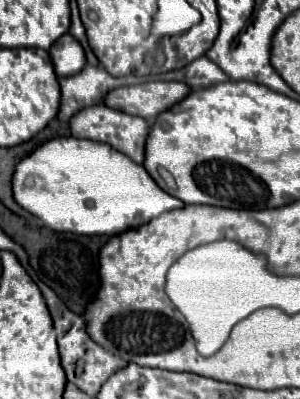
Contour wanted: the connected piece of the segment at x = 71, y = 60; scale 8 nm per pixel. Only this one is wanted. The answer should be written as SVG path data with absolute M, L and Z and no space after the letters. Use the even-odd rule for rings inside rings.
M69 33L61 39L57 39L53 43L53 49L49 49L49 53L51 53L53 65L55 65L55 71L59 77L69 77L73 73L79 73L87 63L83 47Z

